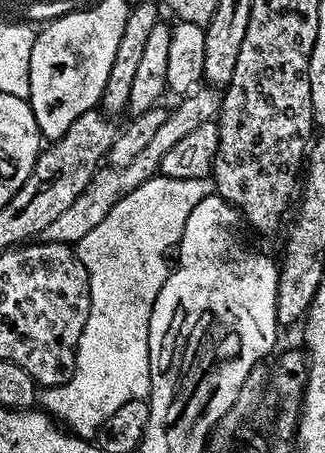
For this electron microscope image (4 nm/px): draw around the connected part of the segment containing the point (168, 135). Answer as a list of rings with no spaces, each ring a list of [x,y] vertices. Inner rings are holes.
[[[200,86],[187,93],[181,99],[184,101],[176,109],[168,112],[166,122],[162,122],[162,127],[150,137],[150,142],[146,142],[146,146],[134,158],[134,162],[130,162],[130,166],[125,168],[101,167],[94,173],[92,181],[86,186],[84,193],[76,199],[74,206],[70,206],[70,210],[62,210],[62,214],[58,214],[58,218],[54,218],[54,222],[50,222],[50,226],[46,226],[46,230],[40,232],[39,239],[46,244],[75,246],[79,240],[86,238],[86,234],[90,234],[90,230],[94,230],[94,226],[98,226],[98,222],[102,222],[102,218],[110,214],[112,207],[127,192],[142,186],[142,182],[157,175],[162,158],[166,158],[166,153],[180,139],[186,138],[186,134],[190,134],[191,131],[198,130],[202,122],[210,122],[219,117],[221,99],[221,93],[211,86]]]

